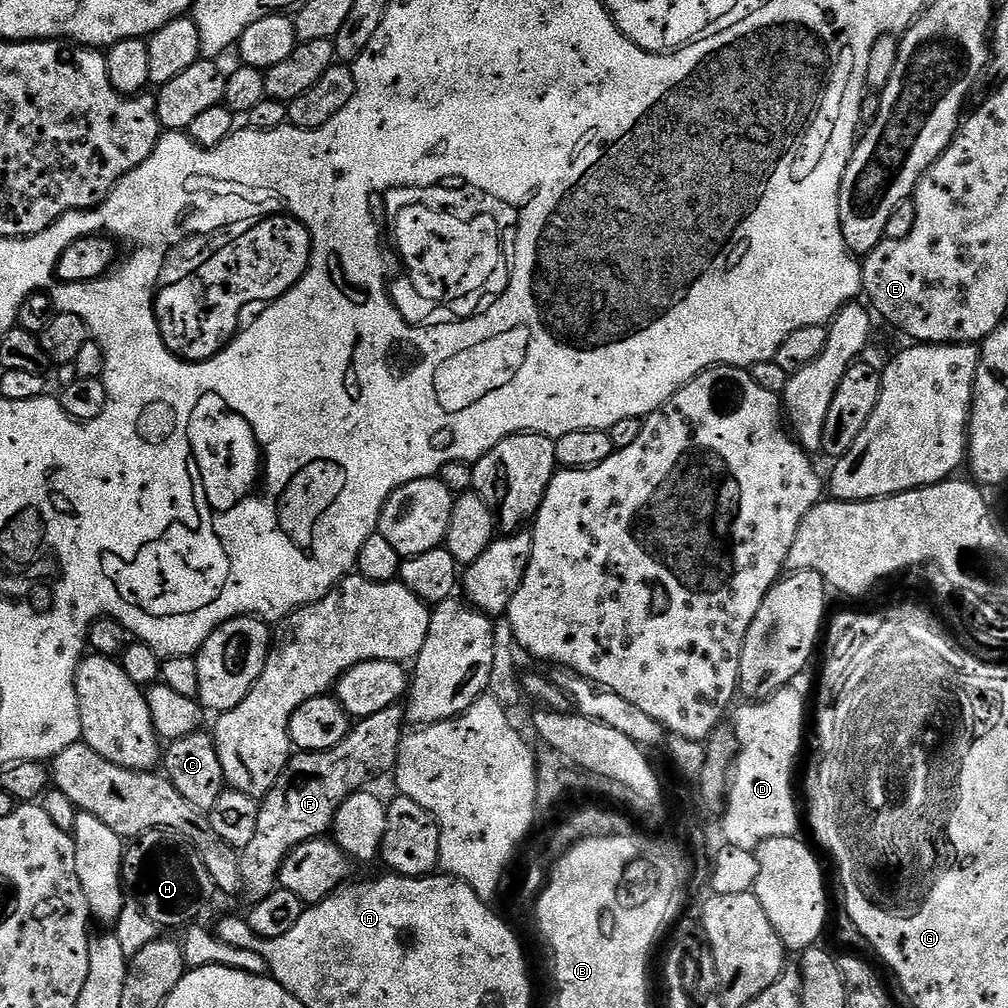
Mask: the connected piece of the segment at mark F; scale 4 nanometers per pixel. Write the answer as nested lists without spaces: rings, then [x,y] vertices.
[[[394,703],[389,706],[386,710],[378,710],[378,714],[370,714],[369,716],[365,716],[363,718],[357,719],[355,723],[353,723],[351,732],[348,733],[348,737],[346,737],[343,742],[341,742],[338,746],[334,746],[330,750],[326,750],[325,752],[302,752],[297,751],[295,755],[289,759],[288,767],[284,769],[284,773],[280,775],[278,778],[278,782],[272,787],[268,789],[268,795],[263,797],[259,801],[260,805],[260,813],[258,814],[258,824],[256,829],[254,830],[254,836],[250,838],[250,842],[246,842],[246,846],[244,848],[239,849],[238,855],[240,857],[240,874],[242,877],[242,888],[246,893],[253,892],[253,897],[259,898],[261,896],[265,896],[266,894],[270,894],[277,887],[278,877],[280,874],[280,867],[282,866],[282,862],[285,858],[287,858],[290,853],[292,853],[293,848],[298,847],[302,842],[306,842],[307,840],[314,840],[325,835],[324,832],[333,827],[334,821],[336,819],[336,811],[340,809],[342,806],[342,802],[346,802],[346,798],[350,798],[355,792],[361,791],[365,787],[364,784],[368,779],[371,778],[372,772],[384,772],[393,767],[396,763],[396,751],[400,749],[400,741],[402,739],[402,731],[400,732],[400,727],[405,727],[406,724],[406,712],[403,707],[399,703]]]

